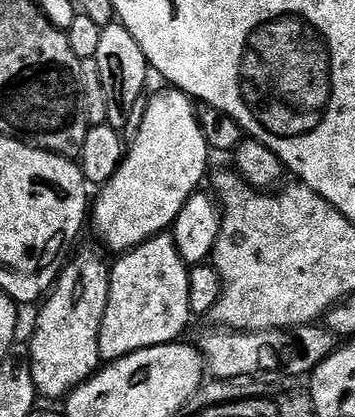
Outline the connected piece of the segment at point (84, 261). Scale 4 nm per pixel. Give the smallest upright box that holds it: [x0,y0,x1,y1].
[29,251,111,400]

